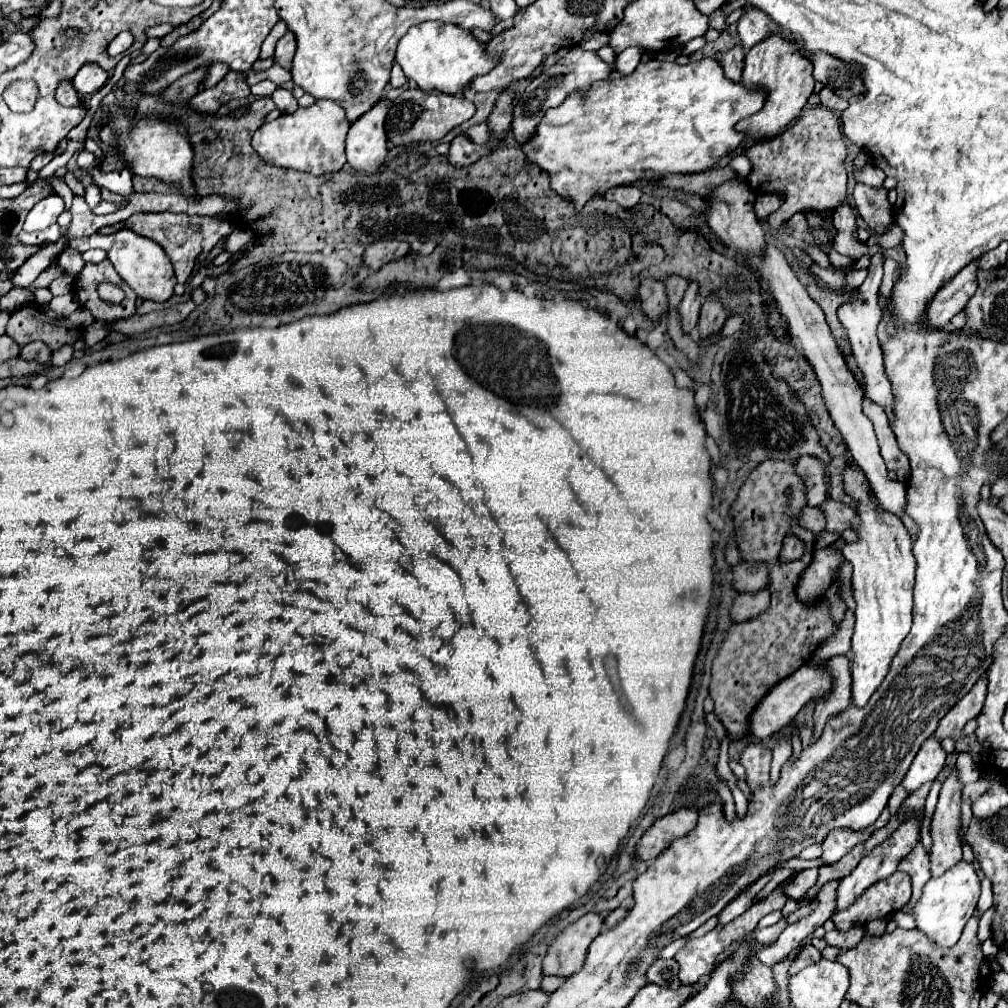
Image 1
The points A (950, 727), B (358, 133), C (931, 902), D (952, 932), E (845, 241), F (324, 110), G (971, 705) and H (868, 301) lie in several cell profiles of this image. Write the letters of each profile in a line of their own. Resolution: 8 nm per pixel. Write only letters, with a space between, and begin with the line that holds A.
A G
B
C D
E
F
H

